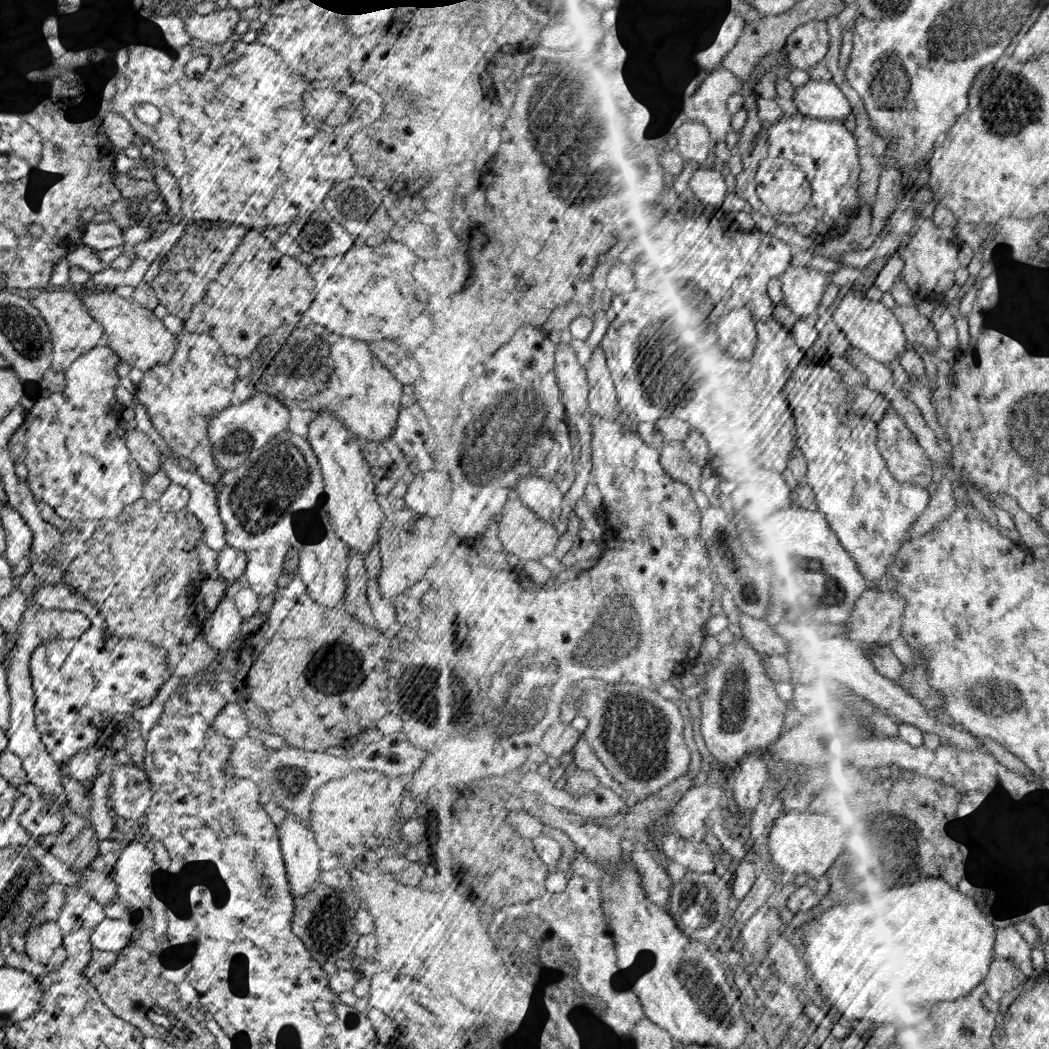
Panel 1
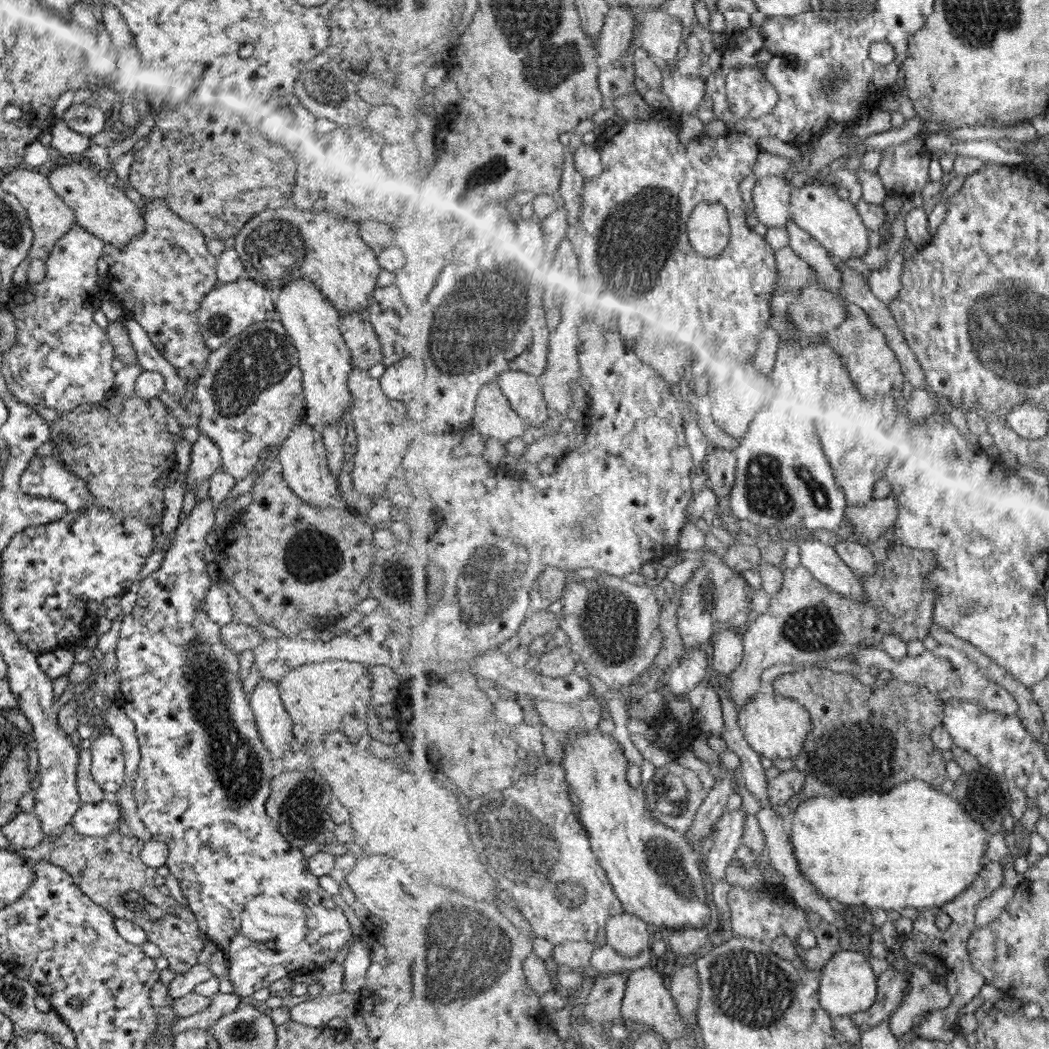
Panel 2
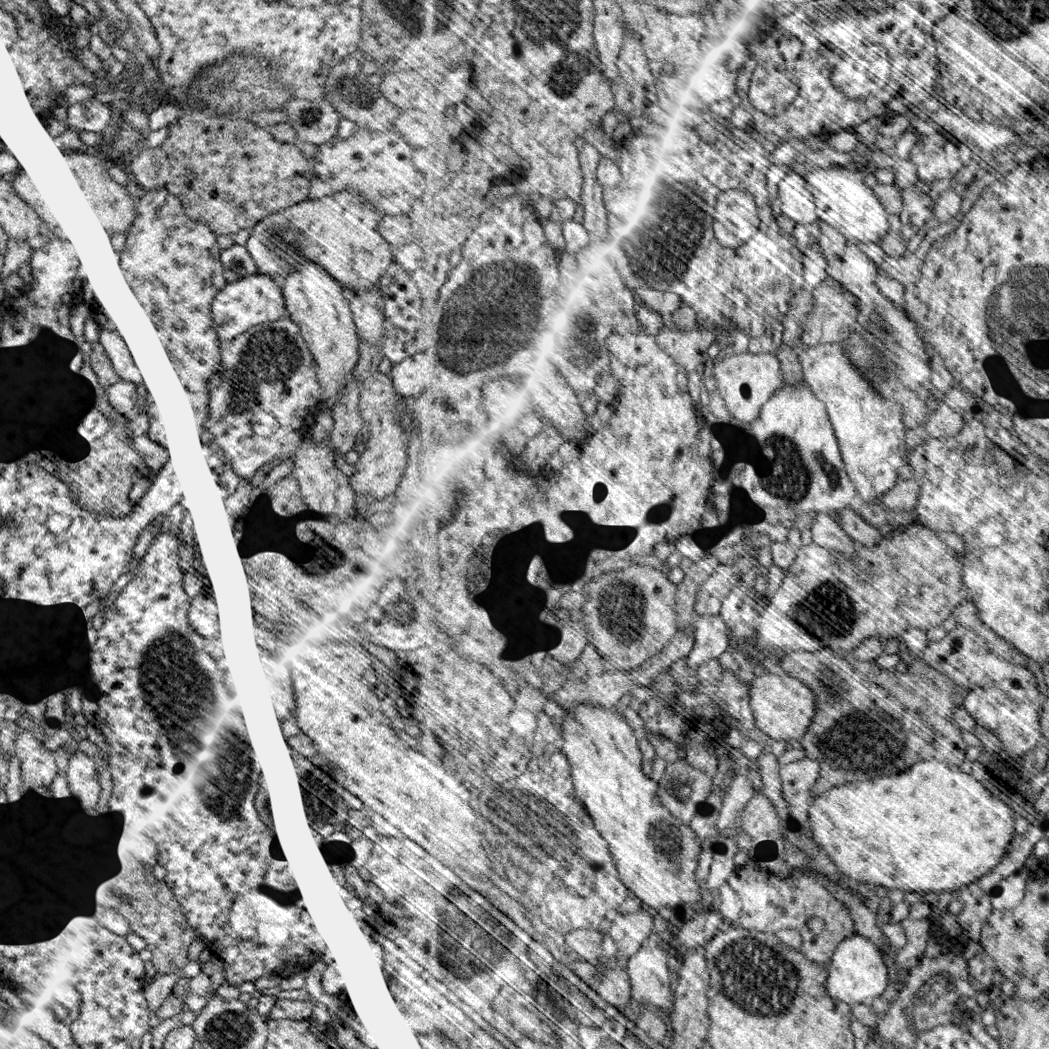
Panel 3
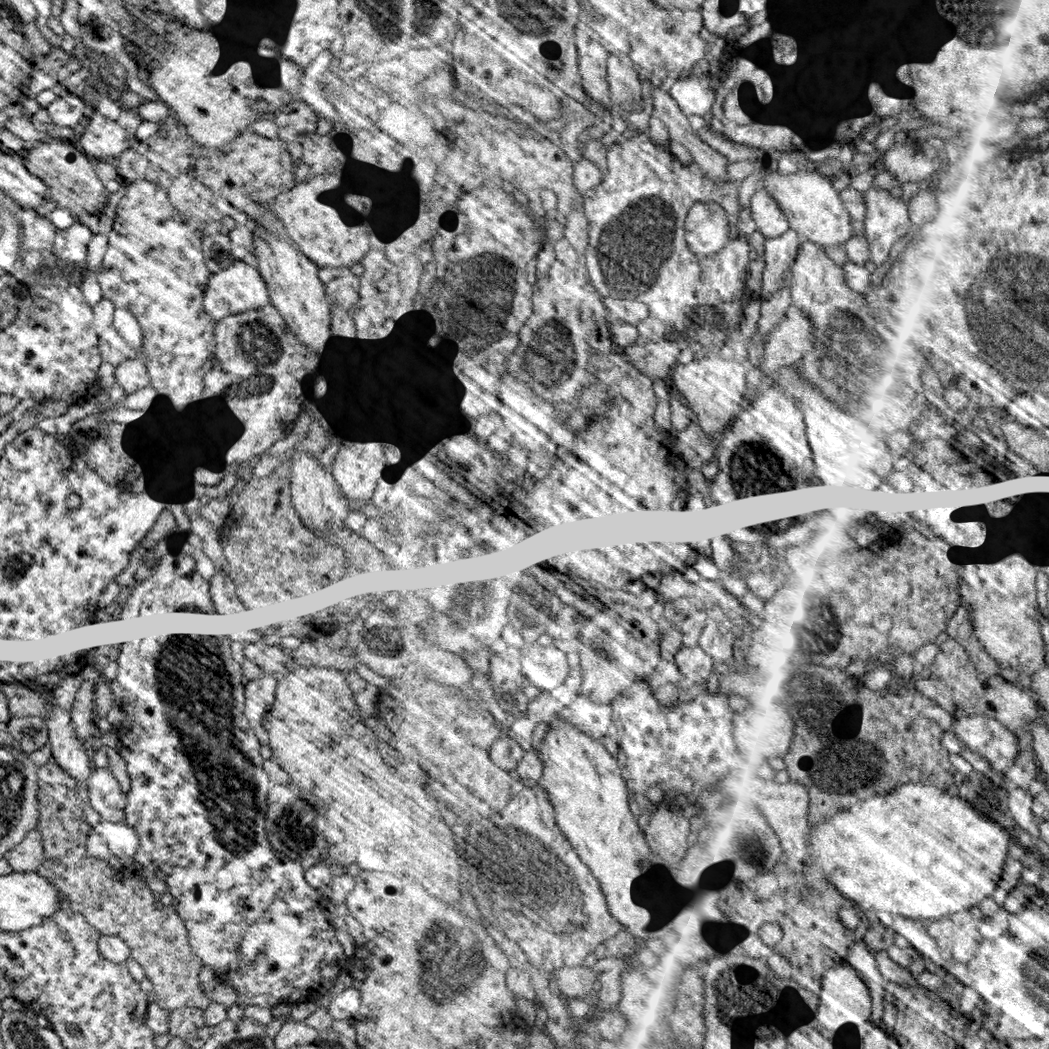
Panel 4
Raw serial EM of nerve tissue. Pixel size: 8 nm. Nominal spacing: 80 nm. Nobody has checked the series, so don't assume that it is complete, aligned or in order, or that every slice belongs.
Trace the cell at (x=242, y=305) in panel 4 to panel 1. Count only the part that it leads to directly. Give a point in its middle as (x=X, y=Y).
(x=233, y=434)

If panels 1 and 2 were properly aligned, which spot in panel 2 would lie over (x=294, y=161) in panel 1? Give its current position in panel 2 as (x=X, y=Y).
(x=259, y=40)

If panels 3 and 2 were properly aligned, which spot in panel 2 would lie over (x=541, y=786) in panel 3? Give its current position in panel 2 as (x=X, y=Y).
(x=533, y=800)

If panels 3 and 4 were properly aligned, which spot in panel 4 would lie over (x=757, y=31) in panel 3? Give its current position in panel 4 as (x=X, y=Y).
(x=733, y=41)

